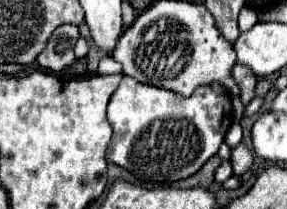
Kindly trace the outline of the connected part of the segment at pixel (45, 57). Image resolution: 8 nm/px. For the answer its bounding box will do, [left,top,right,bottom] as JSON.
[37,25,79,73]

